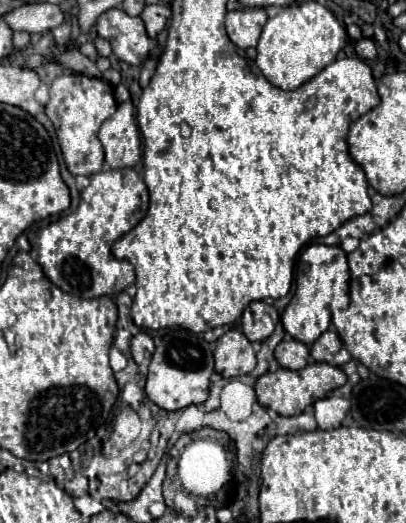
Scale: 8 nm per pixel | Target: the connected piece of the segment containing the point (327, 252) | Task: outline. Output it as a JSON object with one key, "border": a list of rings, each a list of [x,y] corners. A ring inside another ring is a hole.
{"border":[[[311,244],[307,246],[297,262],[295,274],[295,296],[291,298],[289,306],[285,308],[281,322],[287,334],[295,340],[311,346],[323,332],[331,325],[331,302],[340,302],[347,307],[350,302],[350,271],[347,266],[347,254],[339,246],[325,246],[325,244]]]}

